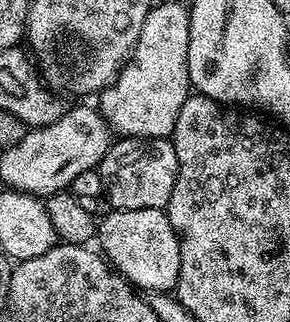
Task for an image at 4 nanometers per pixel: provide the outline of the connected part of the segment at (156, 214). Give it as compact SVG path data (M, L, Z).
M111 209L98 222L97 245L102 256L107 258L107 264L136 289L148 294L171 293L174 290L181 271L181 251L179 236L164 210Z

